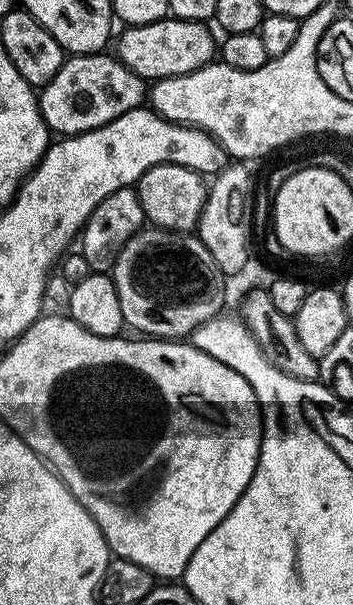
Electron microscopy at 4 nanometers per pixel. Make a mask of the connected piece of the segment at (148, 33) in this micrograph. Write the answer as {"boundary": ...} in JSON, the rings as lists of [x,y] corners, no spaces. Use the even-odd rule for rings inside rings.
{"boundary":[[[173,16],[143,26],[126,26],[116,54],[133,74],[139,74],[143,80],[190,74],[201,66],[208,65],[215,57],[216,38],[214,42],[210,28],[205,22],[193,22]]]}

